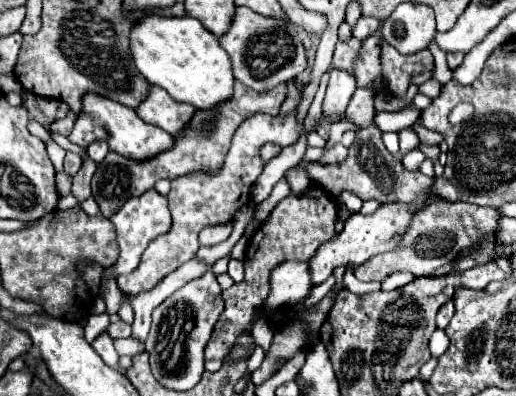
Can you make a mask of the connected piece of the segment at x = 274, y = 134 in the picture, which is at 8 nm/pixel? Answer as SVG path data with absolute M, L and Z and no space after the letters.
M296 109L282 117L254 115L254 117L246 119L236 131L236 135L232 139L232 147L228 151L228 163L224 163L220 167L218 175L210 175L210 173L198 175L202 171L196 171L196 173L188 173L188 175L182 175L172 181L170 193L178 193L178 195L172 197L172 203L170 203L170 213L172 213L170 231L152 239L152 243L146 247L146 251L142 255L140 265L132 273L117 277L118 287L122 291L128 291L130 295L150 291L150 287L156 287L156 283L160 283L160 279L164 279L166 275L176 271L182 263L194 259L194 255L200 247L198 233L208 225L230 223L234 219L234 213L250 201L250 187L262 173L262 169L260 169L262 165L260 165L260 157L258 157L260 147L264 143L294 145L304 133L308 133L308 129L304 127L304 121L298 121Z

